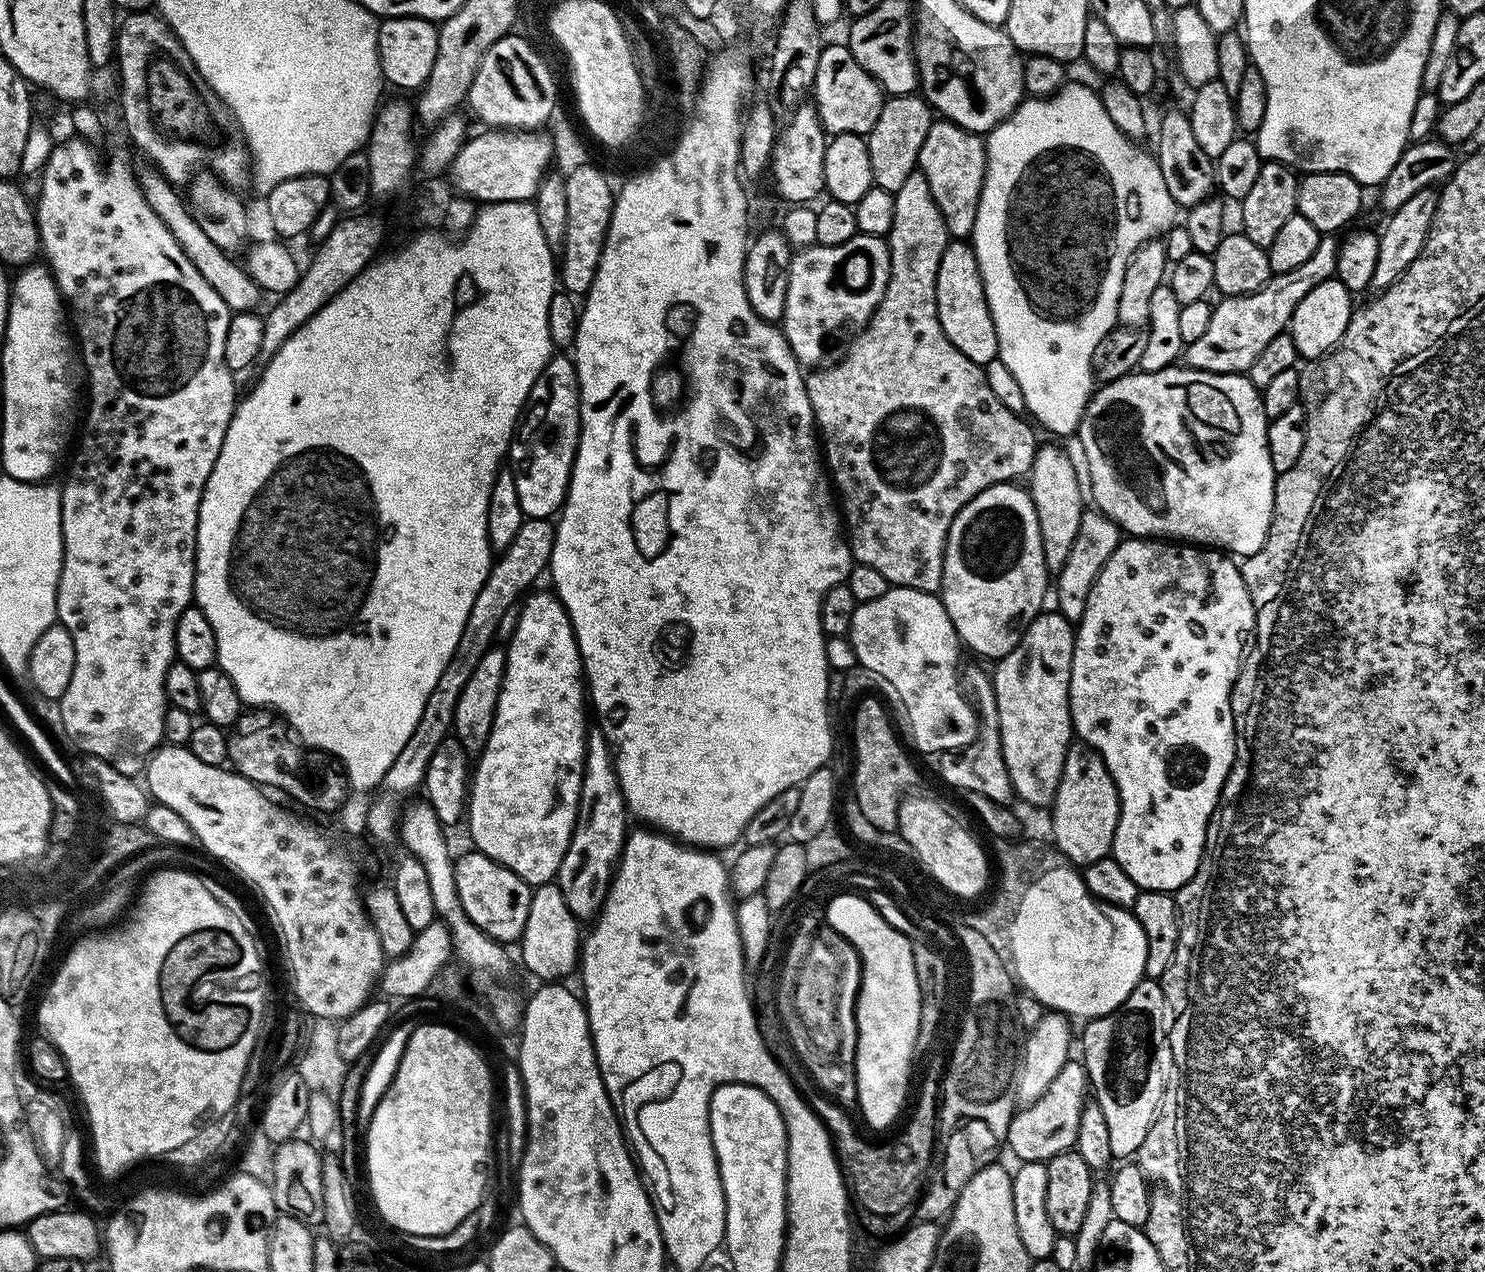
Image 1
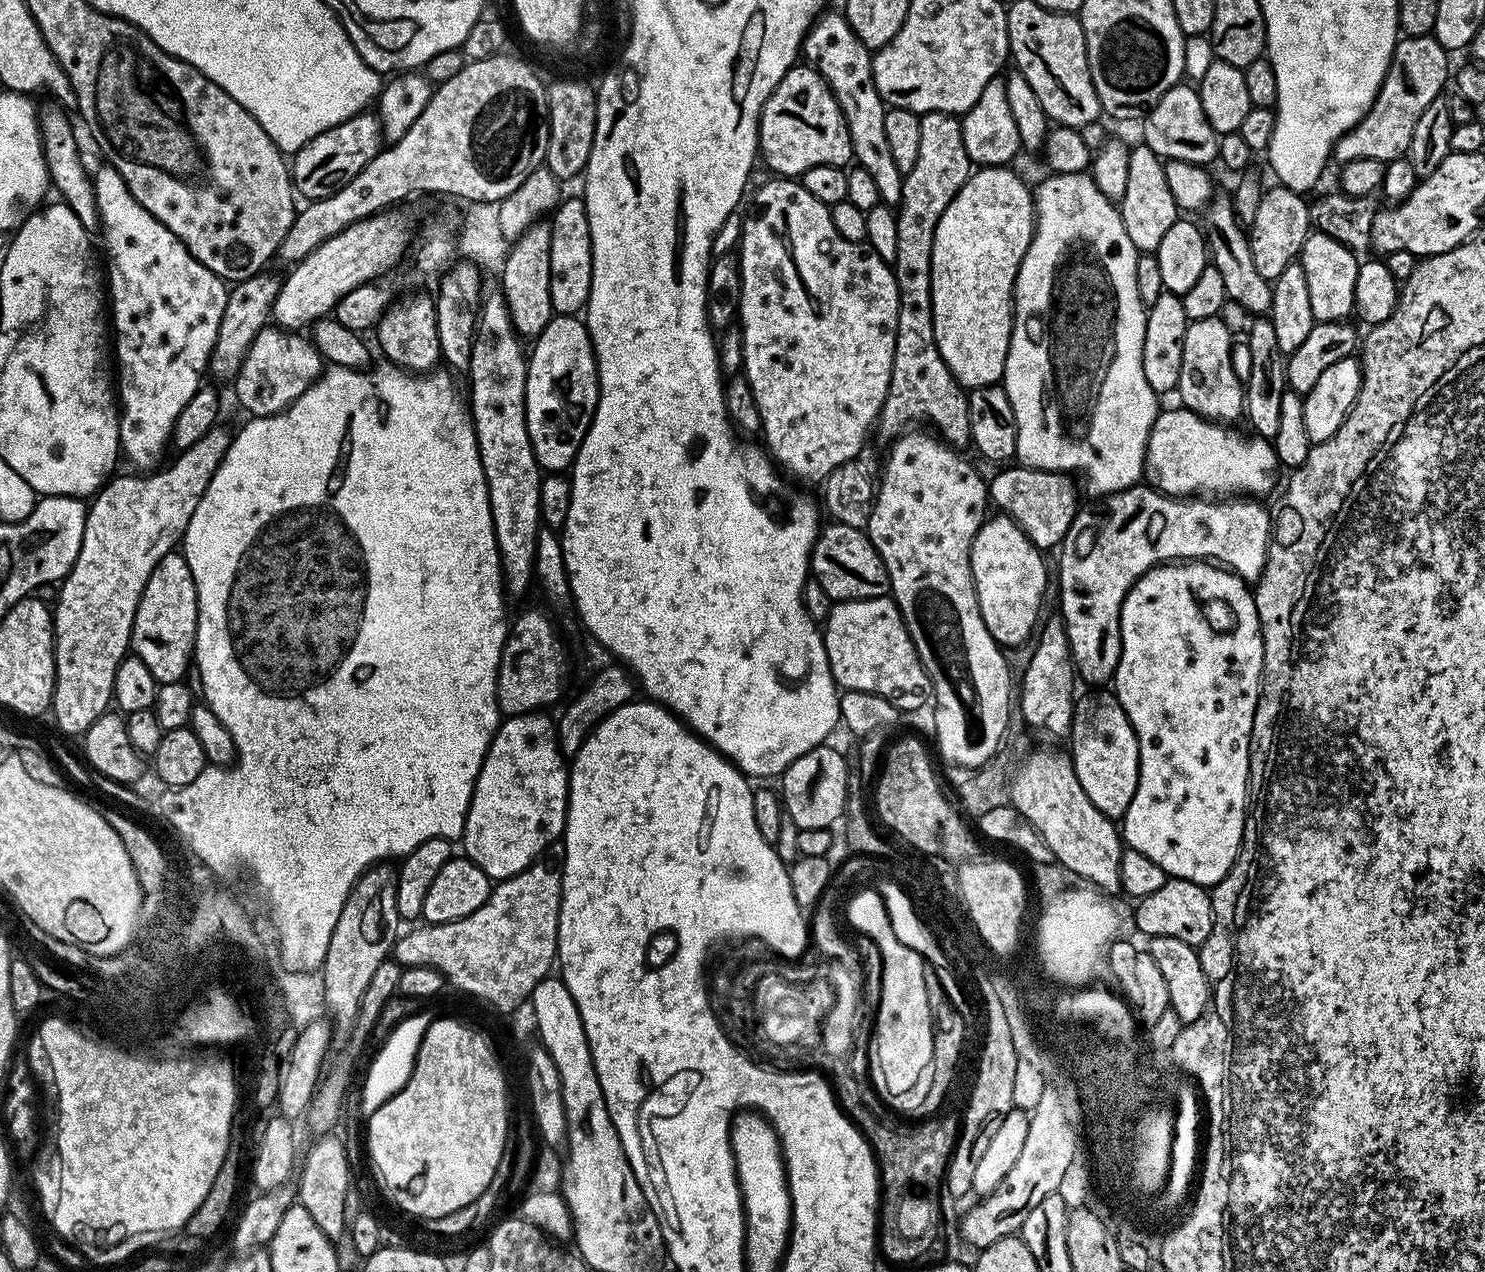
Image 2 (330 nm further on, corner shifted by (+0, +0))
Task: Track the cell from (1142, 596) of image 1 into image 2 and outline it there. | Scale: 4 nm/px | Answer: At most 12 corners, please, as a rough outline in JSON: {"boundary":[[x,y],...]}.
{"boundary":[[1204,560],[1126,594],[1140,747],[1122,840],[1234,866],[1264,672],[1253,589]]}

